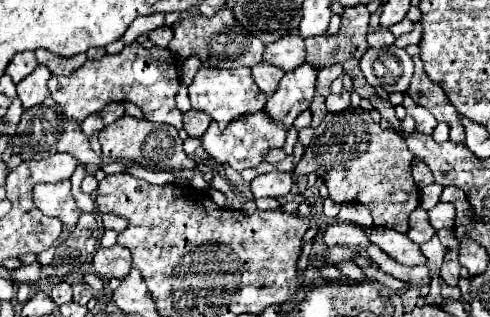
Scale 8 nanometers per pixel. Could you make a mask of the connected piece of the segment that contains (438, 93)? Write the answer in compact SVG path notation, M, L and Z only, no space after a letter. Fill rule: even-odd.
M414 57L414 75L410 79L410 87L408 93L414 100L416 105L422 105L430 110L438 122L446 122L450 125L450 141L452 143L464 143L466 135L464 135L464 127L460 121L460 113L448 101L444 89L430 81L428 75L422 69L422 61L420 57Z

